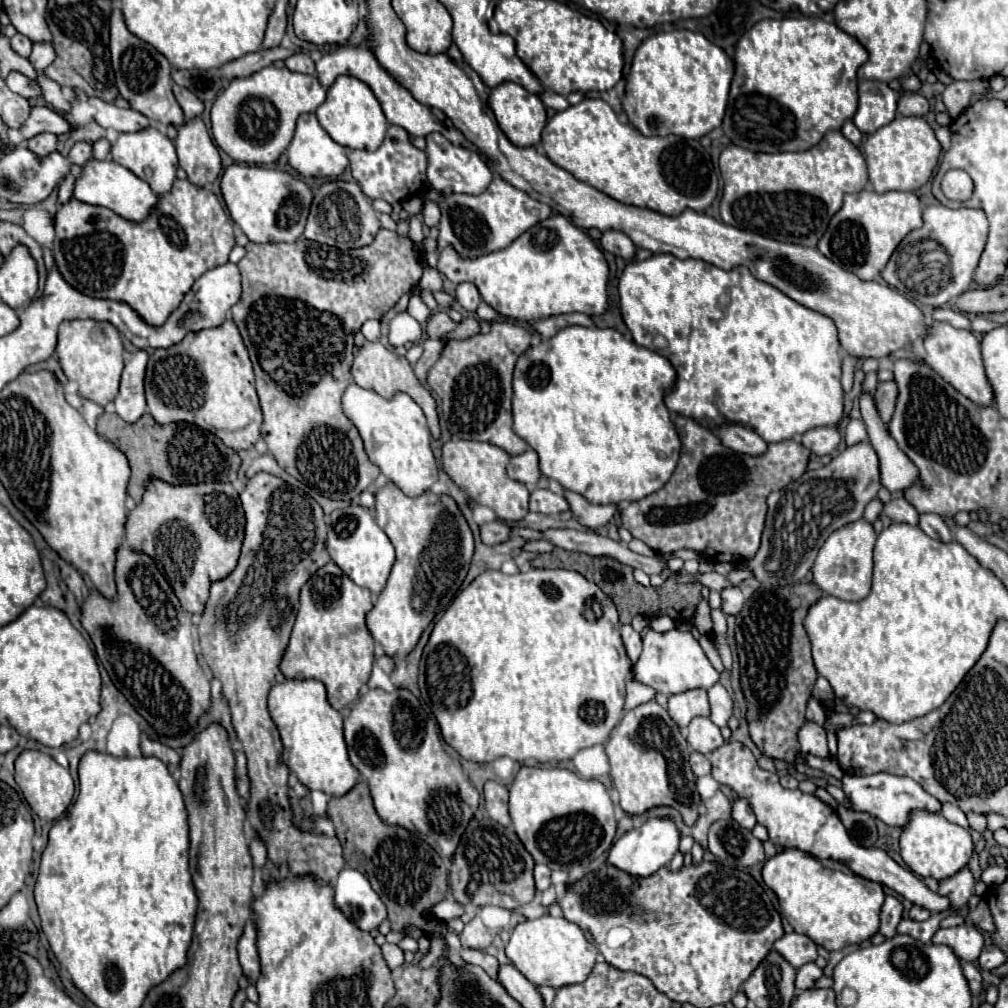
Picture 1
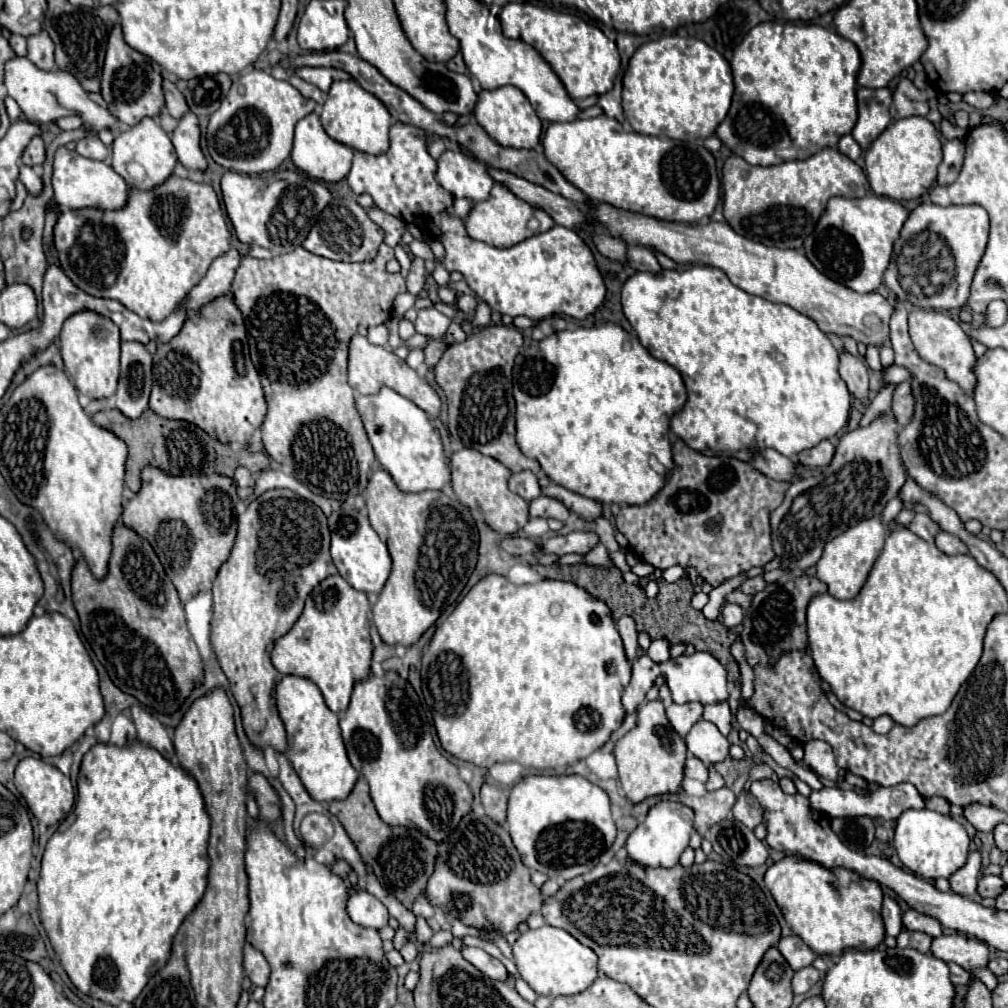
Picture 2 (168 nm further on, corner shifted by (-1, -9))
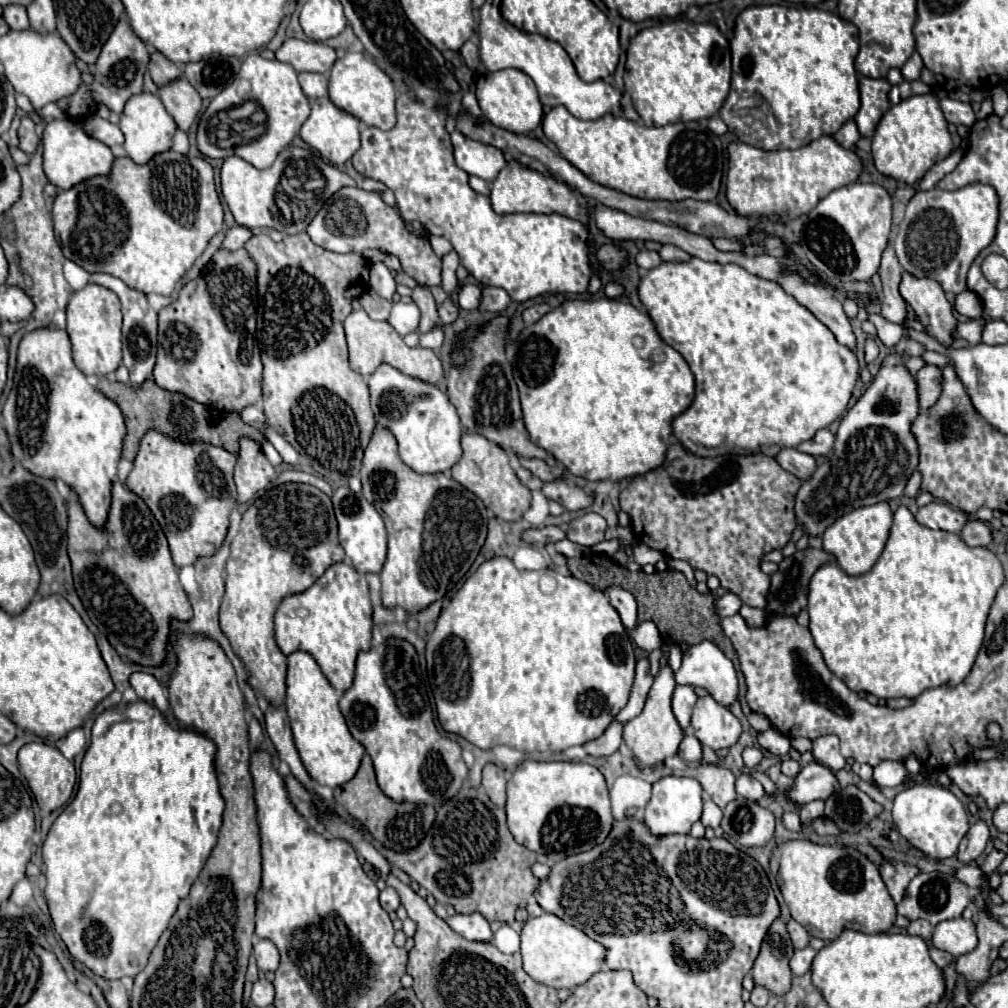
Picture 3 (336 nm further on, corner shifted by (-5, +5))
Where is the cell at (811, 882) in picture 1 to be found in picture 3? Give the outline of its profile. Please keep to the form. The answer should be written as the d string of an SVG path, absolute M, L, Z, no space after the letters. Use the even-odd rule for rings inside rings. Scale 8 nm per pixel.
M790 840L774 850L774 860L778 860L780 890L790 914L810 936L828 942L836 940L846 928L866 934L888 932L892 928L896 920L896 904L880 878L878 866L856 848Z

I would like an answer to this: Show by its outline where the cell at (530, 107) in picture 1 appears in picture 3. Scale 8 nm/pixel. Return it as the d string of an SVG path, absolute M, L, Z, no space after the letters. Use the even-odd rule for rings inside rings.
M508 68L498 72L484 72L476 82L476 98L482 108L482 114L498 128L504 128L514 134L528 134L542 122L542 104L530 76L522 70Z

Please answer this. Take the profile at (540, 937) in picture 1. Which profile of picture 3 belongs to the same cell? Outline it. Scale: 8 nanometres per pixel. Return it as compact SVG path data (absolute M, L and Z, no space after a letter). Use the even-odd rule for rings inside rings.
M544 912L538 918L528 918L522 926L520 940L522 968L538 984L552 988L576 988L604 968L606 948L554 914Z

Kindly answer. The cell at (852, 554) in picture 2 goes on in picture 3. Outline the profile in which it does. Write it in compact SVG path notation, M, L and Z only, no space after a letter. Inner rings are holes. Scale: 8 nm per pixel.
M888 502L872 504L866 508L856 508L854 512L840 516L834 524L830 524L830 528L826 528L826 532L822 534L824 550L836 556L836 560L844 572L848 572L852 576L864 574L876 564L878 556L882 554L888 534L890 534L890 526L892 526L892 510L890 510Z

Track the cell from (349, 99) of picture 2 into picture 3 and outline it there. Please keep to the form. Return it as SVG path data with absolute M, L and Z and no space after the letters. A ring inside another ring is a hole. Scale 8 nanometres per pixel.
M346 52L338 58L330 70L330 100L346 110L348 114L356 116L368 126L376 126L380 130L390 130L396 124L396 88L392 78L364 52Z

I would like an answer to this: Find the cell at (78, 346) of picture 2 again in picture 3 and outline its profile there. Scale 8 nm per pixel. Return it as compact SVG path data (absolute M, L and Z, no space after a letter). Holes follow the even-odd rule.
M88 284L82 290L76 290L68 300L68 322L66 330L72 342L74 362L84 374L110 376L122 362L120 352L120 328L122 328L122 312L120 300L108 288L100 284Z

